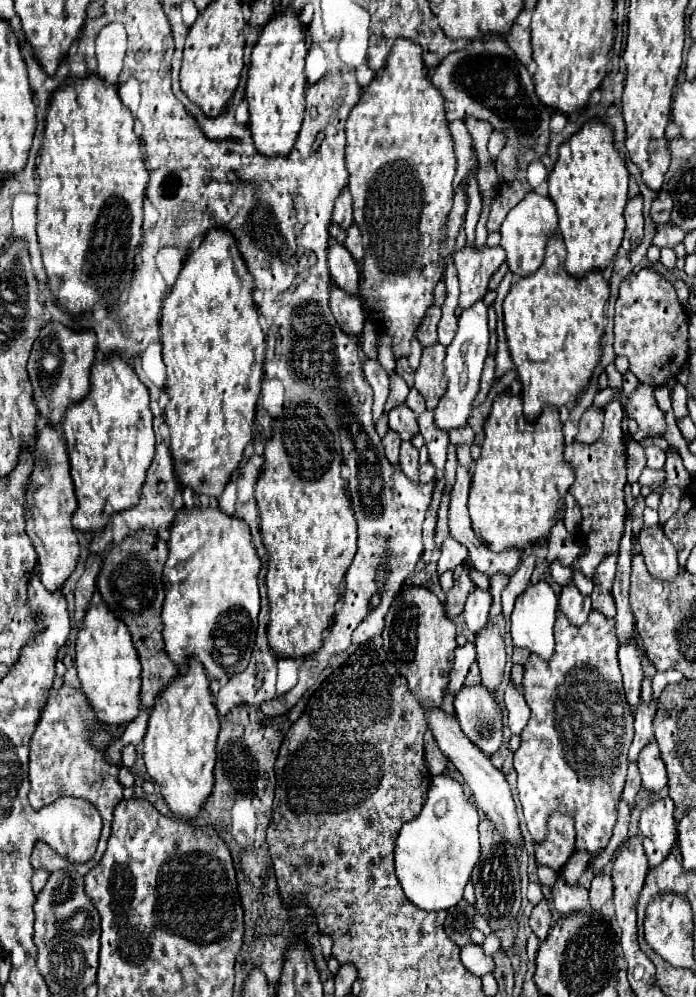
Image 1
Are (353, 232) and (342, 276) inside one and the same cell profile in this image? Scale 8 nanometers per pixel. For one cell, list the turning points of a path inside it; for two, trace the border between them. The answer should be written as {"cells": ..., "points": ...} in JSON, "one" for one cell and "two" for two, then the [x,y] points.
{"cells":"two","points":[[343,245],[349,251],[349,254],[351,254],[352,259],[358,261]]}

